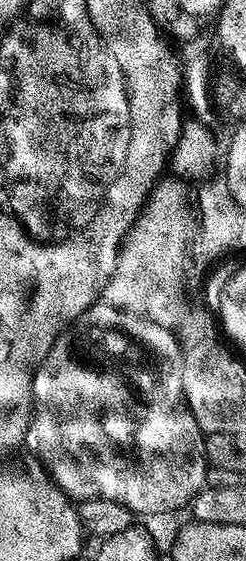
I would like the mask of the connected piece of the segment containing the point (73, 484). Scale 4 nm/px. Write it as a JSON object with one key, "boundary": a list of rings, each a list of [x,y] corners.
{"boundary":[[[95,303],[83,311],[75,324],[63,329],[62,334],[54,341],[54,346],[34,373],[34,418],[30,421],[30,430],[27,431],[26,437],[24,433],[24,441],[38,452],[43,465],[41,468],[67,497],[78,503],[96,499],[115,501],[134,515],[143,513],[146,517],[154,517],[157,513],[170,513],[173,509],[184,508],[185,505],[187,508],[195,495],[207,488],[206,439],[186,402],[182,366],[184,349],[183,346],[178,346],[174,337],[177,336],[171,330],[161,329],[145,317],[135,317],[109,303]]]}

